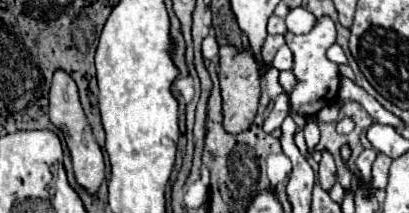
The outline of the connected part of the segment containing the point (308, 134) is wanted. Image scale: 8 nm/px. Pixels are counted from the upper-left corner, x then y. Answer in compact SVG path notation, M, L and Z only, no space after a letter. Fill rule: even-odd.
M307 117L307 127L303 129L303 133L305 133L305 141L307 141L309 151L313 151L313 147L319 141L319 129L317 129L317 119L315 117Z

